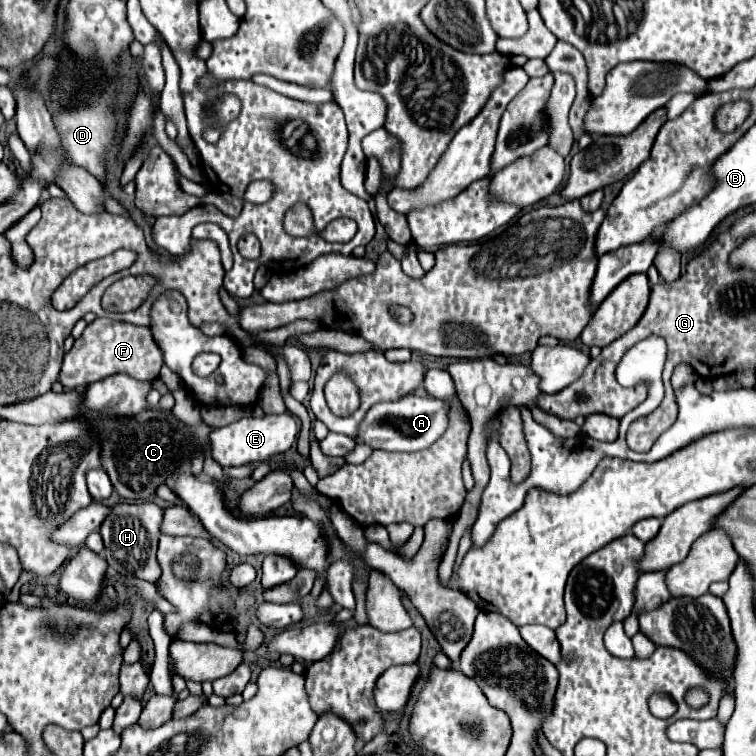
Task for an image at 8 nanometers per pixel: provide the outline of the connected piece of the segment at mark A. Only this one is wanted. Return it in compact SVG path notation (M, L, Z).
M408 395L408 399L400 399L396 403L378 403L372 407L372 411L368 411L364 417L364 435L360 435L356 441L384 451L420 451L440 439L448 429L448 423L450 417L444 401L436 397Z

